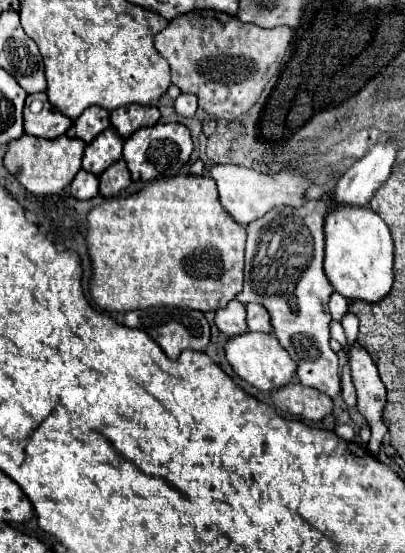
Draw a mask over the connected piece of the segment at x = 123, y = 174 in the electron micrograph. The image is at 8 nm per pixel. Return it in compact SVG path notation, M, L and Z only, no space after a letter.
M118 160L116 164L112 164L112 168L108 168L102 176L100 176L100 194L104 198L116 196L120 192L124 192L130 186L130 172L124 164L124 160Z

